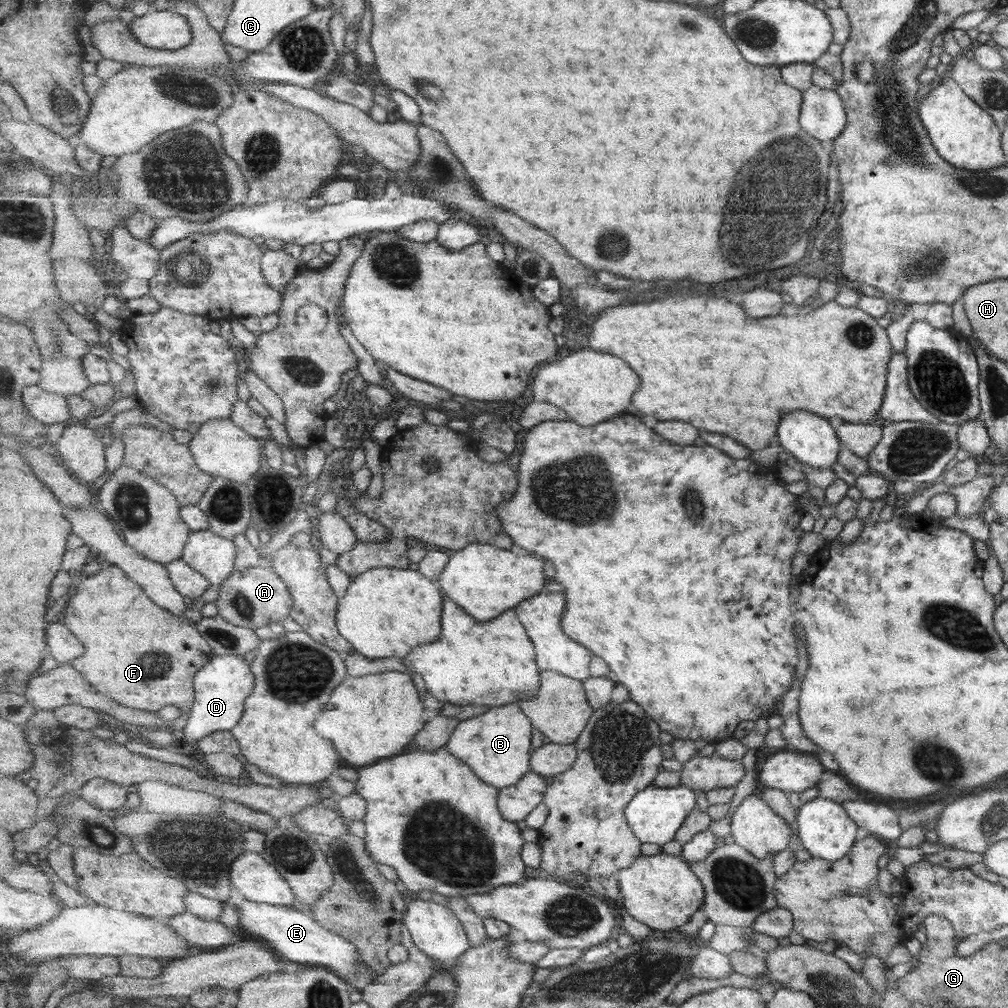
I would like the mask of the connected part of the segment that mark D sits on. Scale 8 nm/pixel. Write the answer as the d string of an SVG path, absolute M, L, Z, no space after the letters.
M237 654L215 655L196 674L194 705L190 710L186 727L179 732L183 741L197 743L210 734L232 731L238 725L245 712L246 701L251 697L255 687L255 674L251 665L241 657Z

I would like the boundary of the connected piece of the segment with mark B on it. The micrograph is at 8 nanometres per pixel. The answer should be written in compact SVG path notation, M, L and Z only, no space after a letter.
M513 706L491 707L485 714L463 720L451 735L446 749L467 763L483 782L499 789L513 786L531 771L532 734L534 723L521 712L522 708Z

